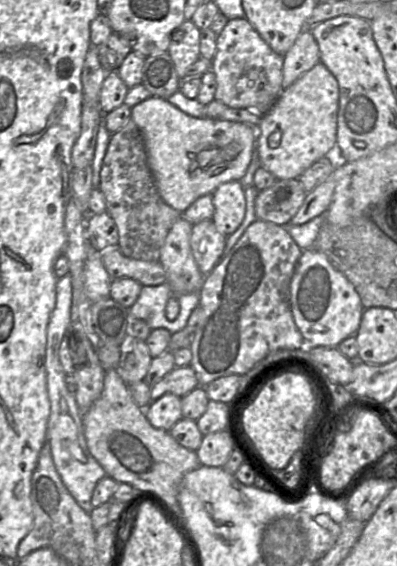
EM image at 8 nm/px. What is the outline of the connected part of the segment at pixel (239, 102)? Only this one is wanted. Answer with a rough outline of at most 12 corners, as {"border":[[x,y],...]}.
{"border":[[246,19],[217,36],[215,99],[266,114],[283,58]]}

